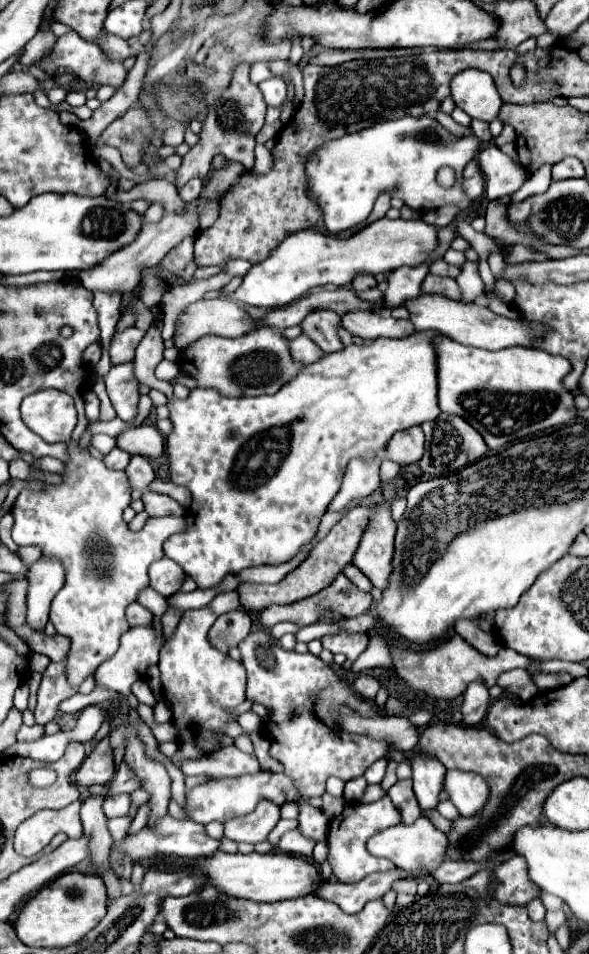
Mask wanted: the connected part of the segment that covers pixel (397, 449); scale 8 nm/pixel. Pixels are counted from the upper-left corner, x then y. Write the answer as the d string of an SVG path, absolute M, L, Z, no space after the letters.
M410 427L408 431L398 431L392 437L392 443L388 443L386 459L396 461L400 465L410 465L420 459L424 451L424 433L422 427Z

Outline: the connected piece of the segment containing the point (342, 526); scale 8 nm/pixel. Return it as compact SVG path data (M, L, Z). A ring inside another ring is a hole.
M352 507L332 529L330 533L312 549L312 553L308 555L308 559L298 565L294 571L290 571L280 583L276 585L250 585L250 583L242 583L240 585L240 603L246 611L260 611L266 609L268 605L274 603L294 603L300 601L308 595L314 595L318 591L322 591L326 585L330 585L334 581L334 577L338 573L342 573L344 565L348 565L348 561L352 561L352 555L360 543L360 535L364 533L364 527L368 523L372 515L372 509L368 507Z

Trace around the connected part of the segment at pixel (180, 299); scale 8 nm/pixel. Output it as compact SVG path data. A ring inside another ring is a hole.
M234 259L228 263L228 267L210 277L210 279L196 279L196 281L190 281L186 285L180 285L180 287L170 287L164 297L162 297L162 313L164 313L164 327L162 327L162 341L170 339L174 335L174 323L176 319L180 317L180 313L190 305L190 303L196 303L204 297L206 291L216 291L216 289L222 289L226 283L230 283L230 279L234 275L246 275L248 269L252 267L250 261L246 259Z

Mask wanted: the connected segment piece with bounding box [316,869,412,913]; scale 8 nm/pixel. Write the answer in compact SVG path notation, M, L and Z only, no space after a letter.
M392 869L392 871L384 871L384 873L372 873L368 877L364 877L358 883L322 883L316 891L318 897L324 897L328 901L334 901L336 905L340 905L340 909L344 909L346 913L360 913L364 909L364 905L372 899L380 899L384 893L388 893L392 889L392 883L398 879L408 879L412 877L408 871L404 869Z

